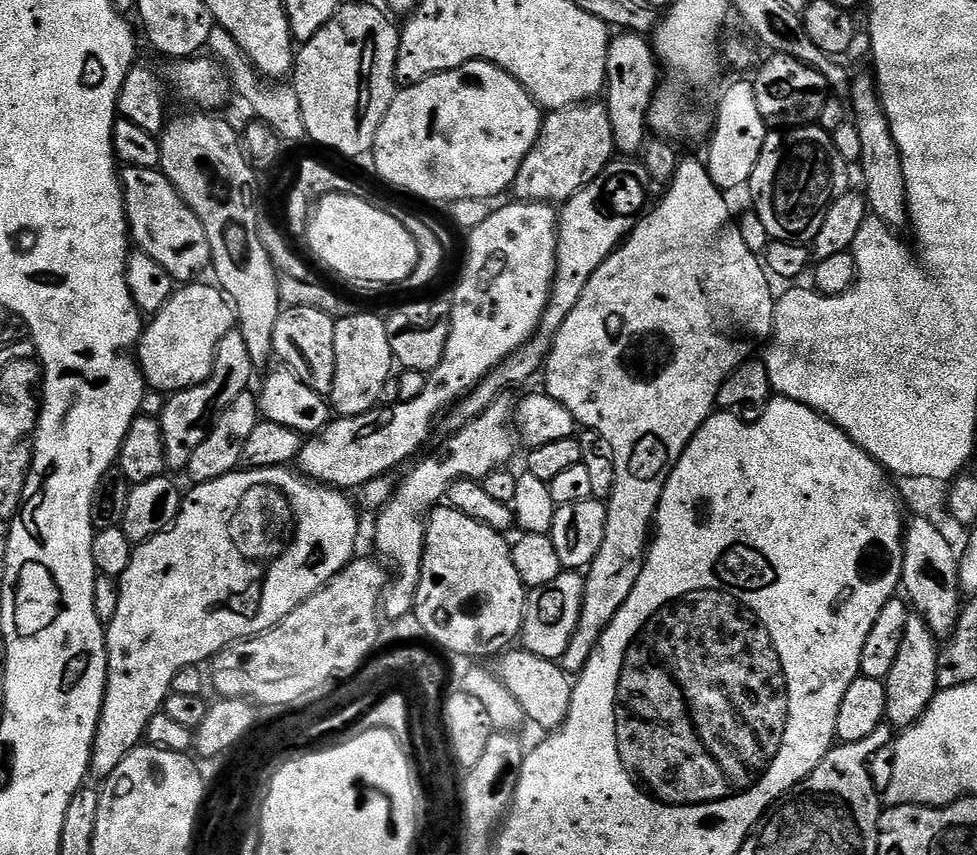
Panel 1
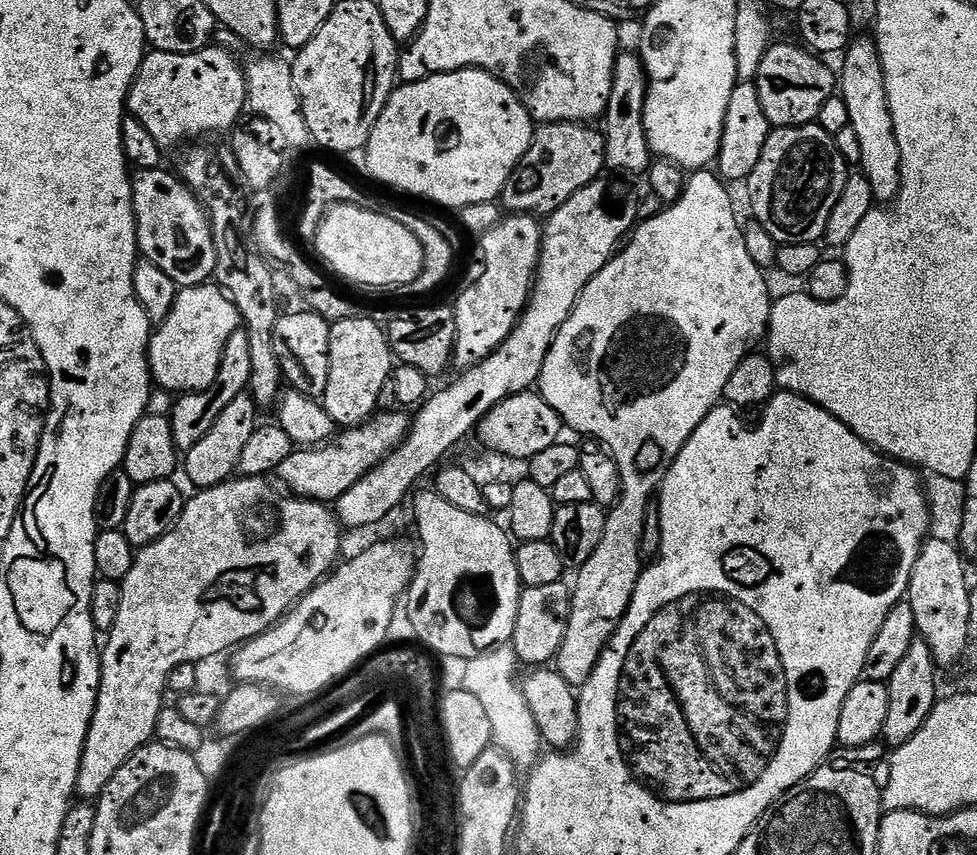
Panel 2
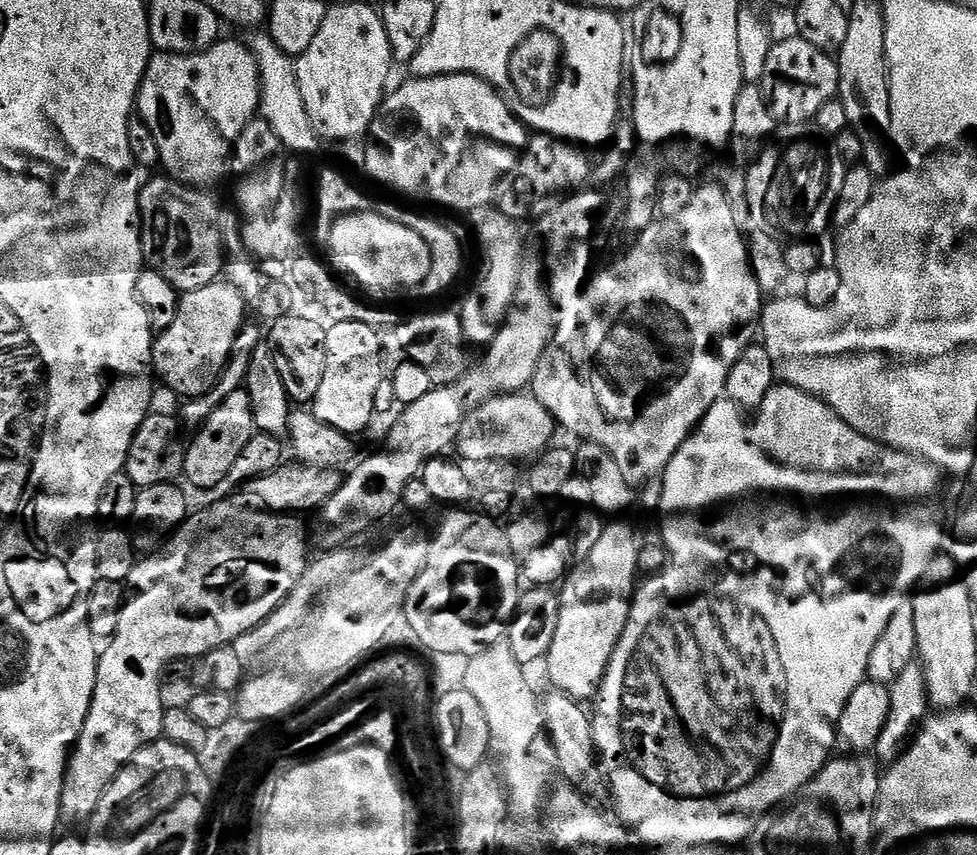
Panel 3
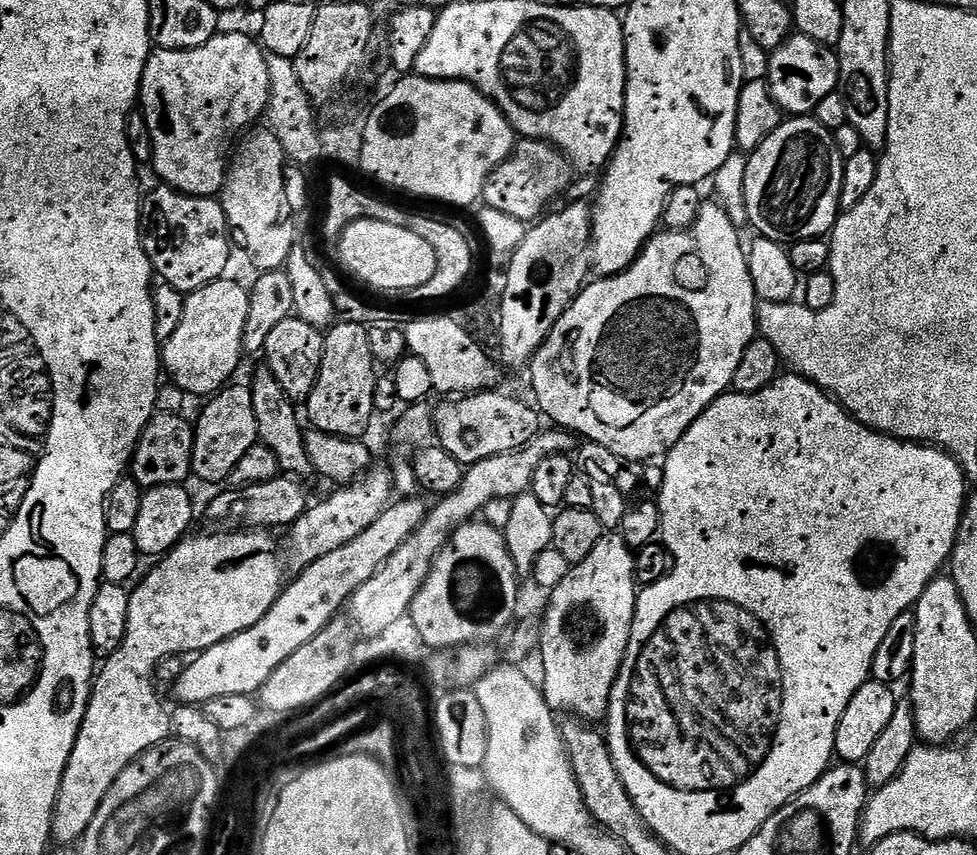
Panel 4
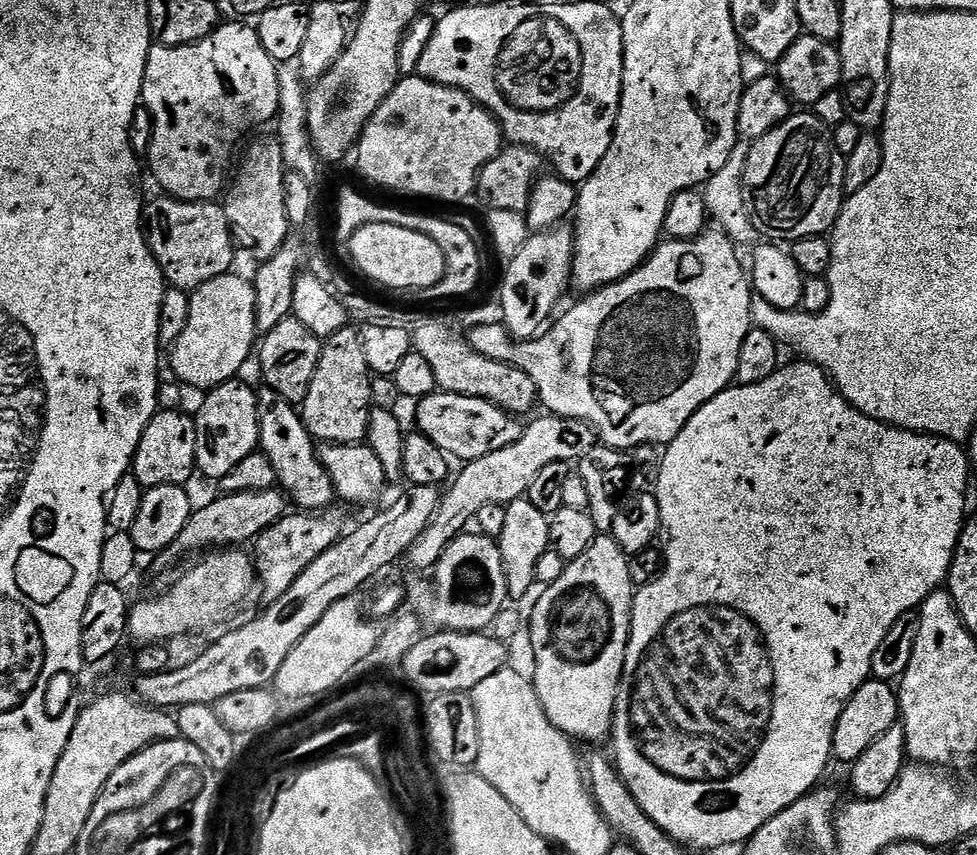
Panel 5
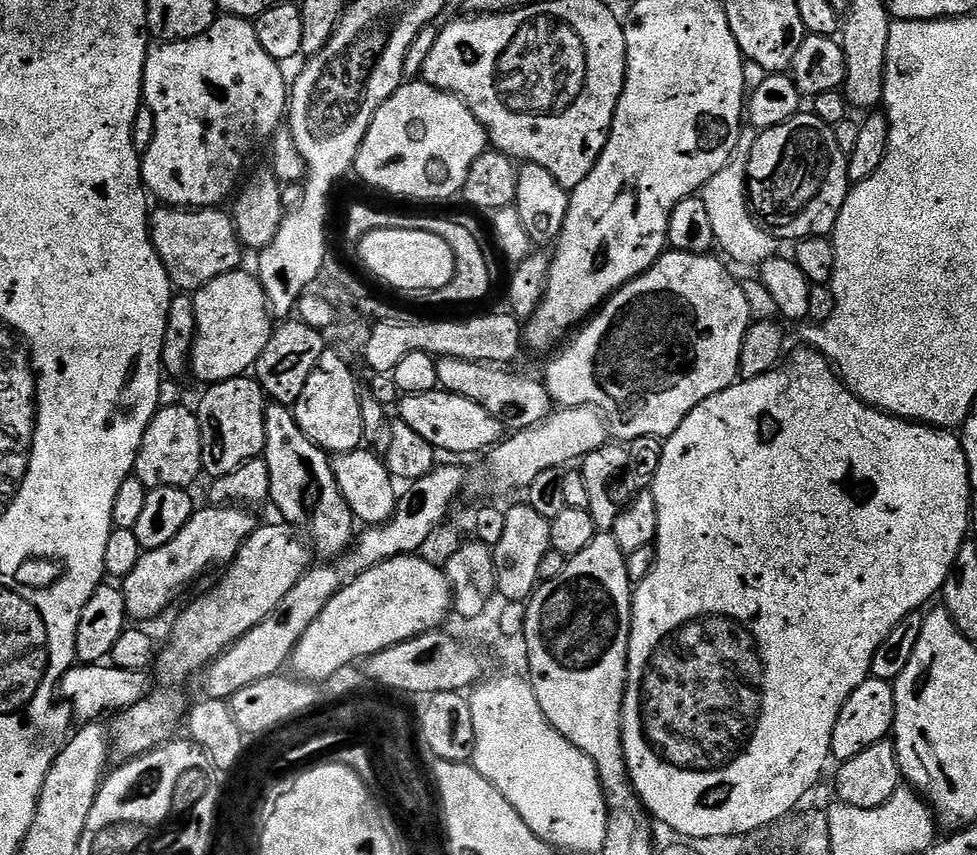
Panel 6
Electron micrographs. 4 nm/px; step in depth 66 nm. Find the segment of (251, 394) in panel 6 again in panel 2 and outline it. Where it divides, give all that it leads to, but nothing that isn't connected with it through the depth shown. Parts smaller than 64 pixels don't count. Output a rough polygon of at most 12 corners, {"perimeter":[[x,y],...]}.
{"perimeter":[[238,394],[183,457],[193,489],[233,479],[258,427],[256,400]]}

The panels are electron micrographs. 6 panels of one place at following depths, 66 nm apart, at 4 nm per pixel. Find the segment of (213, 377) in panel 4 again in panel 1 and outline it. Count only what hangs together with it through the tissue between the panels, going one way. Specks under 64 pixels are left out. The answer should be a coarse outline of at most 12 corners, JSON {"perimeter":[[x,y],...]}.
{"perimeter":[[211,283],[177,287],[140,333],[149,389],[206,382],[234,309]]}

